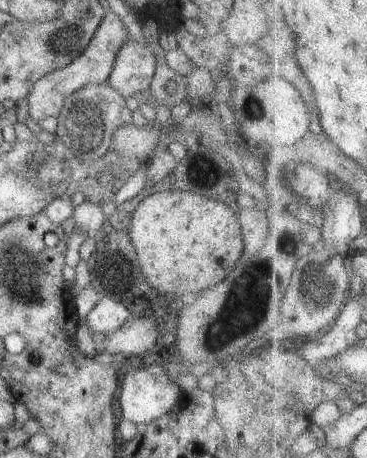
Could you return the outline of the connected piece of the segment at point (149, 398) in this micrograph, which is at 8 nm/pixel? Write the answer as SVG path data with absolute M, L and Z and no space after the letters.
M143 366L127 367L119 398L122 416L135 425L149 424L152 420L167 414L181 400L182 391L173 377L150 374Z

